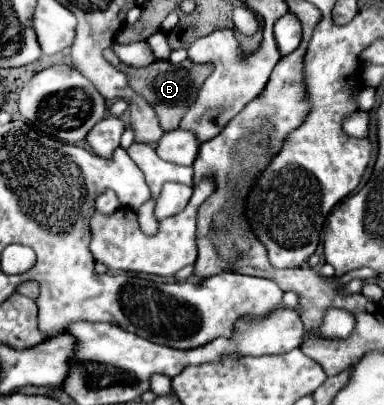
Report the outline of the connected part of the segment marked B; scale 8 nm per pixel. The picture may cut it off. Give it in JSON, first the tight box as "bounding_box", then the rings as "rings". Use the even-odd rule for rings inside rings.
{"bounding_box":[105,50,213,130],"rings":[[[111,50],[105,52],[105,58],[115,68],[123,70],[127,74],[127,78],[129,78],[129,86],[133,88],[133,92],[139,94],[141,98],[145,98],[153,106],[153,110],[157,112],[157,116],[161,120],[163,130],[179,128],[179,120],[183,118],[187,108],[195,100],[195,94],[197,94],[199,86],[203,84],[203,80],[207,78],[207,74],[213,68],[213,64],[195,64],[191,60],[185,60],[181,64],[177,64],[177,66],[167,62],[167,60],[155,60],[153,64],[149,64],[145,68],[133,68],[133,66],[125,66],[123,62],[119,62],[119,58]]]}

